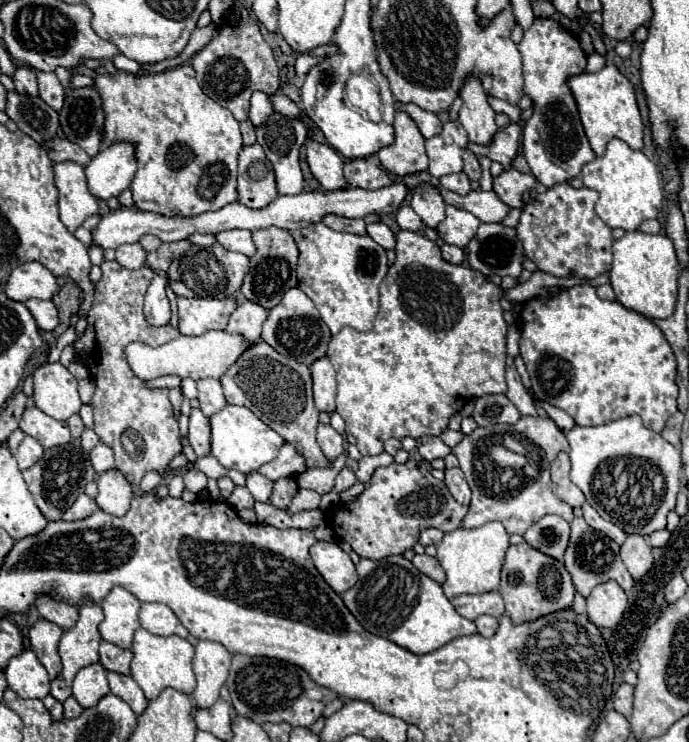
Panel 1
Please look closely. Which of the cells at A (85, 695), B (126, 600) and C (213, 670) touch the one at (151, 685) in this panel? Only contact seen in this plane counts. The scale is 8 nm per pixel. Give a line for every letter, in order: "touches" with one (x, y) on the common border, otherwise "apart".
A: apart
B: touches (133, 636)
C: touches (192, 668)

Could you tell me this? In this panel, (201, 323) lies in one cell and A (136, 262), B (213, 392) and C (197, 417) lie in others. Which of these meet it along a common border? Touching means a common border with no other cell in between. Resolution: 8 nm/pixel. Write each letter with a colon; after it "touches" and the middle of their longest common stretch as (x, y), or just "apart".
A: apart
B: apart
C: apart

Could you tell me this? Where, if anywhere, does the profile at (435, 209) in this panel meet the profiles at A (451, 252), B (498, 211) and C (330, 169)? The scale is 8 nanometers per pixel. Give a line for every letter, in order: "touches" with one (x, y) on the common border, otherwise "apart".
A: apart
B: touches (439, 193)
C: apart

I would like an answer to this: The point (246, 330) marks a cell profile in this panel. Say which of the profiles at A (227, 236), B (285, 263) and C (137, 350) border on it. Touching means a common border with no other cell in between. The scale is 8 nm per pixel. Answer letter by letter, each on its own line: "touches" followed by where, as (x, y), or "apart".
A: apart
B: touches (256, 303)
C: touches (240, 334)

